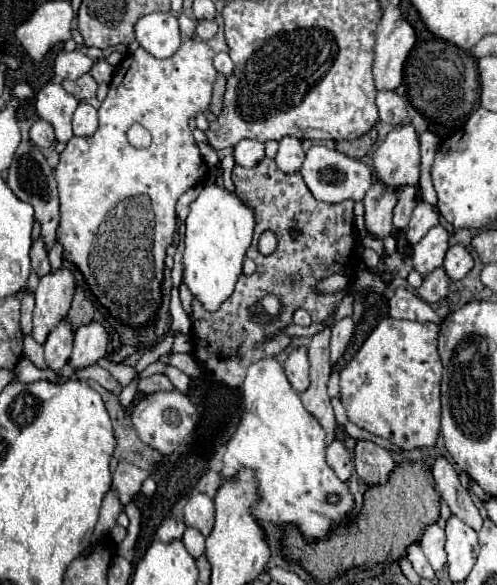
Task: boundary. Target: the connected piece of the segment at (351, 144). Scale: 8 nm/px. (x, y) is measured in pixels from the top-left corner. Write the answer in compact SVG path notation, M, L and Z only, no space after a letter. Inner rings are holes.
M373 128L373 130L369 130L367 134L363 134L357 140L341 140L341 142L337 142L337 150L341 154L351 156L351 158L357 158L357 156L361 158L361 156L367 154L367 150L373 146L375 140L377 140L377 130Z

